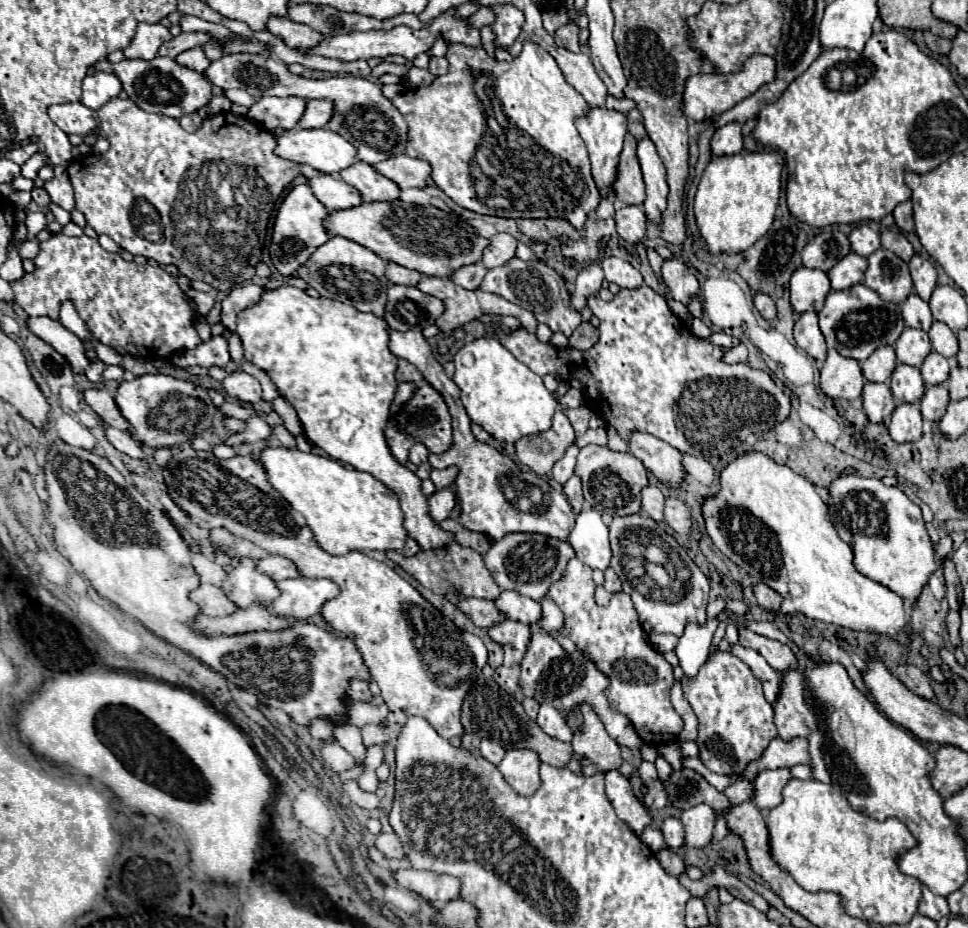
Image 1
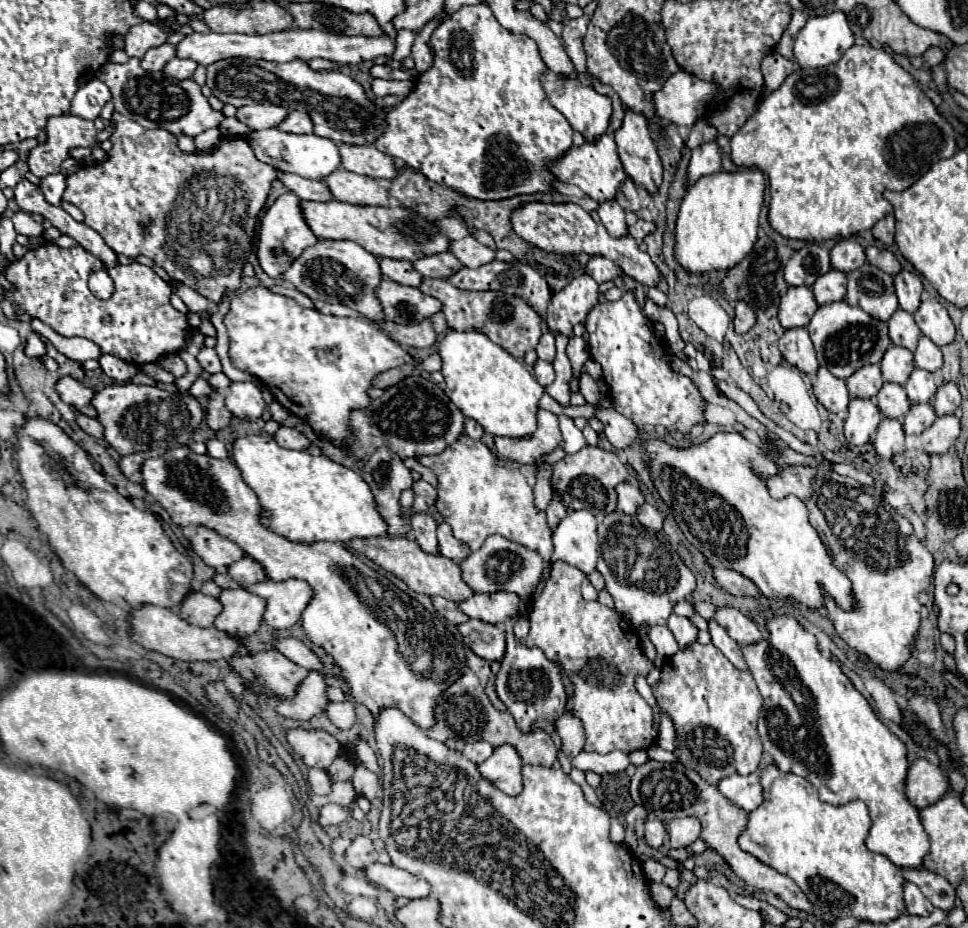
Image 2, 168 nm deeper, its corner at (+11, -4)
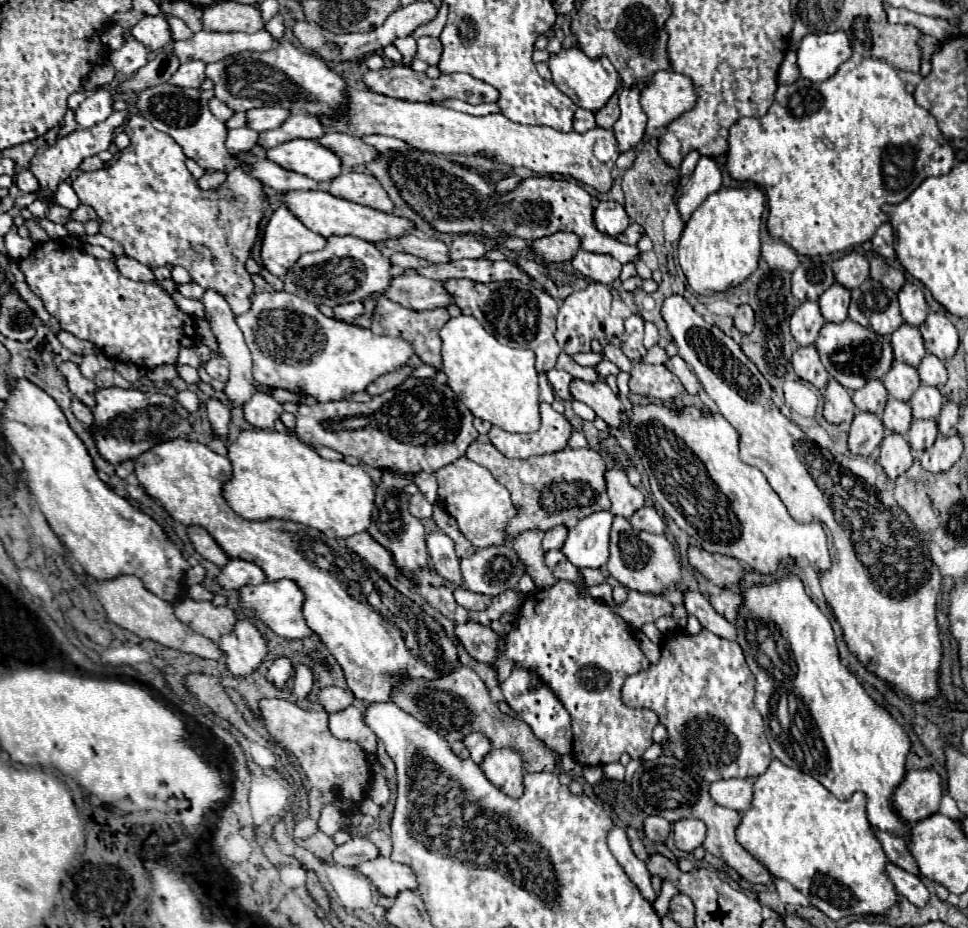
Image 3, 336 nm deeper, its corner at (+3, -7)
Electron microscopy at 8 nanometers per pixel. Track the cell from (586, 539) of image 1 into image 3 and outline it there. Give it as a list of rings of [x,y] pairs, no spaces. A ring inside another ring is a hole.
[[[598,511],[580,519],[568,529],[568,537],[560,551],[578,569],[600,569],[608,563],[608,533],[612,527],[612,513]]]

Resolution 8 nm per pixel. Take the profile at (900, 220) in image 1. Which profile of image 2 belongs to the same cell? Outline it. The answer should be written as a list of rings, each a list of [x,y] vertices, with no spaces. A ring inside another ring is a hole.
[[[886,216],[880,222],[876,222],[872,226],[872,236],[882,242],[884,246],[892,246],[894,244],[894,216]]]

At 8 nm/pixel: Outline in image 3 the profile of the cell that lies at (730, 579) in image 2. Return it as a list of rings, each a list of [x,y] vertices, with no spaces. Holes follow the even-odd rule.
[[[696,547],[688,549],[688,561],[694,565],[706,579],[722,589],[736,589],[746,573],[746,567],[732,557],[714,555],[708,551],[700,551]]]

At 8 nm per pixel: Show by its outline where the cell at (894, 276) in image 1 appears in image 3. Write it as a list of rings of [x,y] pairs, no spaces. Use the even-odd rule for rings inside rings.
[[[866,279],[860,287],[852,289],[850,319],[884,335],[890,335],[904,323],[896,291],[886,289],[876,279]]]

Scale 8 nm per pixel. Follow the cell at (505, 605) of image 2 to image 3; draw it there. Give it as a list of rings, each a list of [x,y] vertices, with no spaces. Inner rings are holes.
[[[460,587],[454,589],[454,597],[456,597],[456,603],[468,611],[484,611],[492,605],[492,597],[484,597],[480,593],[472,593],[472,591],[466,591]]]

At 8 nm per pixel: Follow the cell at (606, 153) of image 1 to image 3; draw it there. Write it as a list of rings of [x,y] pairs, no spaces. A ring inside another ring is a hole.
[[[576,47],[562,49],[556,57],[548,59],[548,65],[550,65],[552,81],[558,87],[558,91],[568,95],[576,107],[588,109],[592,113],[600,111],[620,85],[620,75],[616,73],[614,65],[606,57],[602,57],[600,61],[592,61],[592,59],[584,57],[584,53],[578,51]]]

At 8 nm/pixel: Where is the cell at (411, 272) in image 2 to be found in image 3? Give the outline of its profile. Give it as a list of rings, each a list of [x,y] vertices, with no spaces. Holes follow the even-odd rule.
[[[394,253],[390,257],[390,263],[396,267],[402,267],[402,269],[420,269],[420,267],[428,265],[428,261],[420,261],[420,257],[412,257],[408,253]]]

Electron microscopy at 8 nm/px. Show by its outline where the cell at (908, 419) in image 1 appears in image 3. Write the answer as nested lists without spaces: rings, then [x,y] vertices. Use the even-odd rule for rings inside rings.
[[[888,431],[880,443],[880,457],[878,463],[884,467],[890,479],[896,479],[906,469],[912,467],[912,451],[904,435]]]

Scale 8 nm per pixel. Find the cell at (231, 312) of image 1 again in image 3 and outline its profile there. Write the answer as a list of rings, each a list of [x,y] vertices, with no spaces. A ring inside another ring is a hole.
[[[270,389],[270,395],[278,401],[278,403],[300,403],[300,397],[296,393],[288,393],[286,389]]]

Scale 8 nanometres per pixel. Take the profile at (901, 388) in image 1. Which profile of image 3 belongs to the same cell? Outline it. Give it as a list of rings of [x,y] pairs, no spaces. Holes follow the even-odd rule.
[[[890,397],[886,403],[886,409],[882,413],[882,423],[888,431],[906,435],[910,423],[912,423],[912,407],[906,401]]]

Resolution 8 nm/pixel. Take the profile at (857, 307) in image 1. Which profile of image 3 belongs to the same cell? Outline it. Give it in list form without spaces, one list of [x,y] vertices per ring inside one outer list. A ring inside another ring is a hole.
[[[846,319],[842,323],[824,323],[816,339],[816,349],[830,377],[834,377],[850,391],[860,389],[868,379],[882,379],[894,361],[890,337],[862,327],[852,319]]]

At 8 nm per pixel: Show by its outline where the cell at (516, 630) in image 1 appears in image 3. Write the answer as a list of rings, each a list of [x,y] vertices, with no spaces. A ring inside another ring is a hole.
[[[468,621],[464,625],[458,625],[454,633],[476,661],[492,665],[498,659],[500,637],[490,627],[484,627],[476,621]]]

